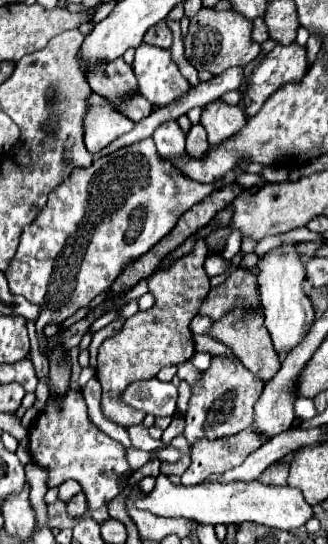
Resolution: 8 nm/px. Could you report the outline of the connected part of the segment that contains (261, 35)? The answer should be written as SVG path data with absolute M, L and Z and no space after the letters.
M256 17L254 21L254 31L252 31L252 39L256 41L256 43L264 43L266 39L268 39L268 29L266 29L266 25L264 25L264 21L260 19L260 17Z

